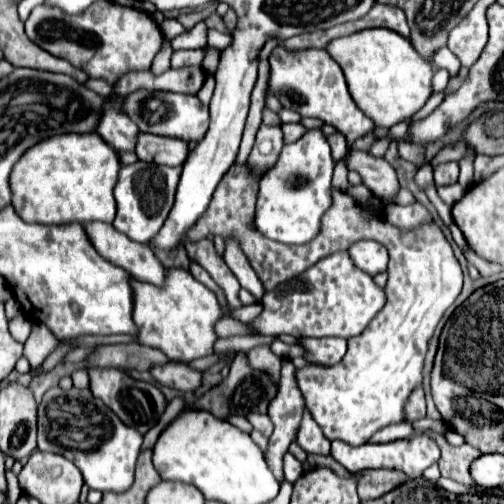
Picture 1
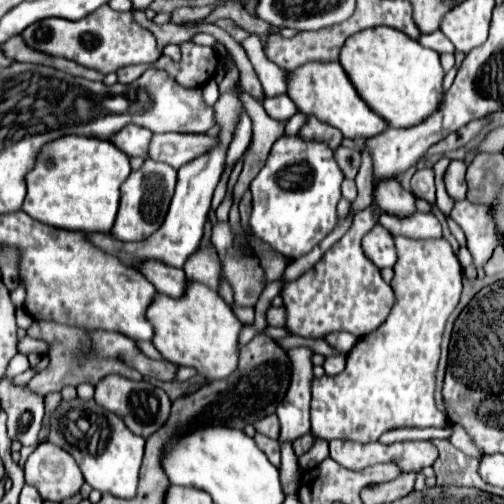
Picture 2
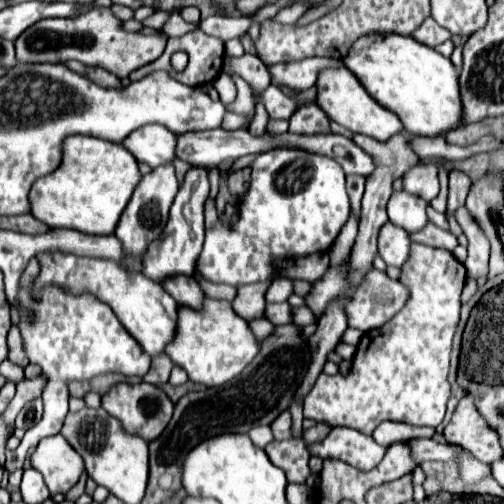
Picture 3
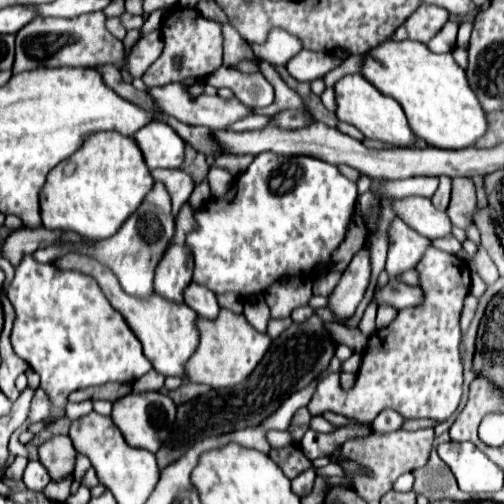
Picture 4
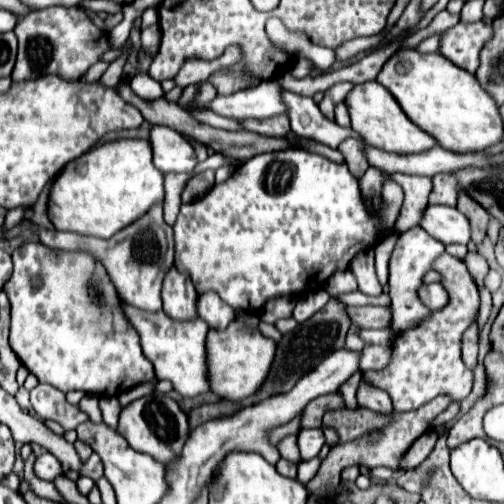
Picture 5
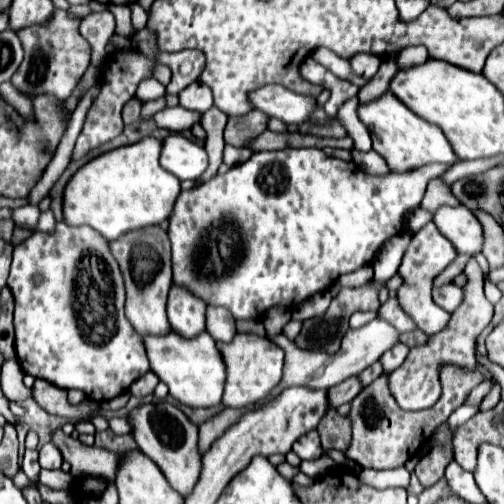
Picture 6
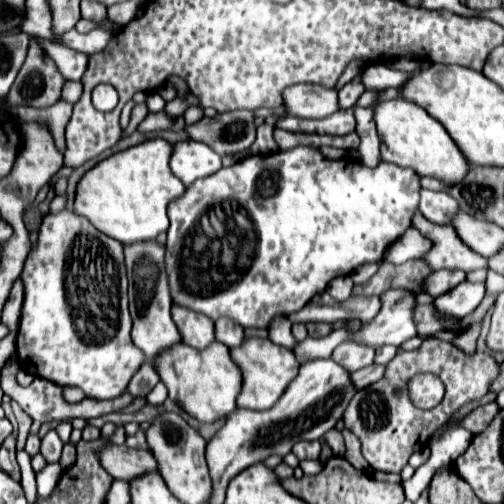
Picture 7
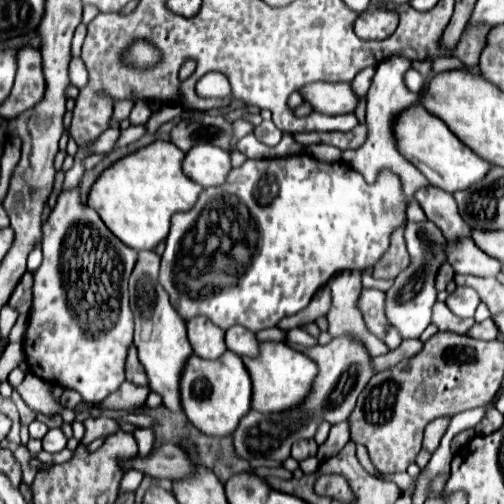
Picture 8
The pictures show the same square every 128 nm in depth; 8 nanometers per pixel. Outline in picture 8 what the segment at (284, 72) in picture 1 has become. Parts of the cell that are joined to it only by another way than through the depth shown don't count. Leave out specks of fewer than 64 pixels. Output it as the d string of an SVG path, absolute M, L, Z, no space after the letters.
M420 104L406 108L400 118L396 118L396 128L392 130L396 132L396 146L400 148L400 154L408 158L408 162L412 162L436 188L442 188L446 192L464 190L476 180L482 180L490 170L490 164L486 160L470 152L470 148L464 146L438 116L426 112Z

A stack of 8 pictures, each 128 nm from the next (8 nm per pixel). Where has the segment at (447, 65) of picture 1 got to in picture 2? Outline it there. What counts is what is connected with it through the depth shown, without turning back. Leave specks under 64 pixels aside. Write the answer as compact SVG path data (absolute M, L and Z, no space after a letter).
M434 32L434 34L420 36L420 38L418 38L418 42L420 42L422 46L426 46L426 48L430 48L430 50L438 52L438 54L444 54L444 52L454 54L454 46L452 46L452 42L450 42L442 32Z

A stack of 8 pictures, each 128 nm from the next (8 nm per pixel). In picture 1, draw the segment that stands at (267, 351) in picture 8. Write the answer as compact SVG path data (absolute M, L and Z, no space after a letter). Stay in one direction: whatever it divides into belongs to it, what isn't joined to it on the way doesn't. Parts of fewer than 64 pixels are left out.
M168 268L168 284L164 284L164 288L156 288L154 284L144 284L140 280L134 280L132 286L136 288L136 300L132 300L132 318L136 320L136 328L140 328L140 332L136 334L138 344L158 348L170 360L178 362L192 362L196 358L214 354L214 324L222 316L220 304L216 300L216 294L200 284L190 274L190 270Z

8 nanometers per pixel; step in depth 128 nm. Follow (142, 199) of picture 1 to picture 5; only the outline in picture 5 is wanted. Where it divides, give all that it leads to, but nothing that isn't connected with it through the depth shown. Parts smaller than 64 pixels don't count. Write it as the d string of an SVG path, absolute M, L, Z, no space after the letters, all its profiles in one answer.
M162 202L154 204L150 212L146 212L136 224L130 224L128 228L120 230L116 236L110 240L102 238L86 238L80 234L70 234L70 232L58 232L58 230L44 230L38 228L40 232L40 242L48 248L58 248L58 250L80 250L80 252L92 252L96 256L110 280L114 282L120 298L124 302L148 310L148 312L158 312L162 308L162 298L160 298L160 288L166 272L174 264L174 244L172 244L172 228L164 222L162 218Z

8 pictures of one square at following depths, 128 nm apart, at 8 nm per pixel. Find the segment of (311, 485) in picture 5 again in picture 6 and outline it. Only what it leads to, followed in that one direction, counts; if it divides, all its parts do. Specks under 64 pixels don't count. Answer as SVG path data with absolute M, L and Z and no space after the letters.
M444 366L440 370L440 383L442 394L440 400L431 408L420 410L417 412L406 412L402 410L396 400L392 398L390 390L388 390L388 374L382 374L372 386L364 388L354 400L352 400L352 410L350 410L350 418L352 418L352 442L348 446L348 450L344 452L344 456L348 456L350 460L356 460L356 464L360 464L362 468L374 468L374 470L386 470L386 468L400 468L406 464L406 460L410 460L412 456L416 456L424 444L430 442L432 432L448 420L448 416L462 406L464 398L470 394L470 390L474 386L478 386L482 382L482 374L480 370L474 372L464 372L456 366Z

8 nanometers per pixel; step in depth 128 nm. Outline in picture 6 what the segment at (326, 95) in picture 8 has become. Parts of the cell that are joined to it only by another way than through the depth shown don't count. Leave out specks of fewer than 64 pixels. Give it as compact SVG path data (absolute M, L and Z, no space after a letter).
M280 84L264 86L250 96L252 108L286 124L302 124L316 108L316 98L296 94Z

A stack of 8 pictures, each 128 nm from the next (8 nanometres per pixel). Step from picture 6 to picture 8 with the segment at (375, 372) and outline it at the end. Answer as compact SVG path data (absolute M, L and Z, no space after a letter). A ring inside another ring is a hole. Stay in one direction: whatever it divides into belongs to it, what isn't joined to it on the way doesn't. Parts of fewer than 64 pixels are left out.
M326 285L314 294L314 298L310 300L310 304L308 304L302 312L298 312L298 314L294 314L294 316L286 316L284 320L280 320L278 328L282 328L282 330L292 330L292 328L296 328L296 326L304 326L304 324L308 324L308 322L316 322L320 316L326 316L326 314L328 314L328 308L330 308L330 304L332 304L330 300L332 300L330 288ZM364 288L360 294L360 312L368 330L374 336L380 336L380 340L384 340L390 350L396 350L400 346L400 334L388 324L384 316L384 292L376 288Z

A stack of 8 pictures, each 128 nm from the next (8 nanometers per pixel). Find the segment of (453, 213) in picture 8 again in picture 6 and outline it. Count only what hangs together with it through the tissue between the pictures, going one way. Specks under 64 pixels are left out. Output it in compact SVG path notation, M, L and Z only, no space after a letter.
M434 178L428 182L424 200L422 200L422 208L426 208L428 212L436 212L436 208L440 206L458 206L460 202L456 200L456 196L452 196L450 186L444 184L440 178Z

